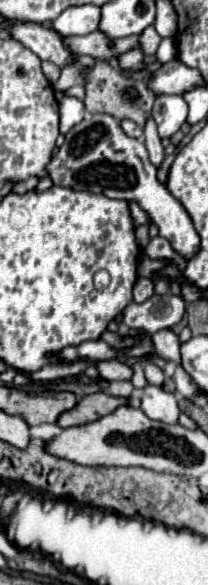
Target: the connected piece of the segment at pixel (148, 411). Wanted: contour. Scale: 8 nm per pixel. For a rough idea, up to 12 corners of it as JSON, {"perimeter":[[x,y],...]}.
{"perimeter":[[144,386],[142,412],[166,424],[178,422],[178,400],[160,386]]}

